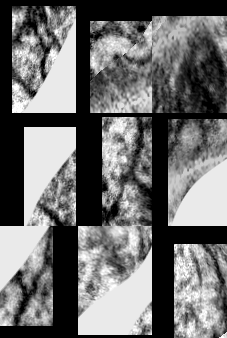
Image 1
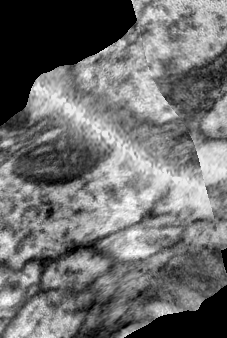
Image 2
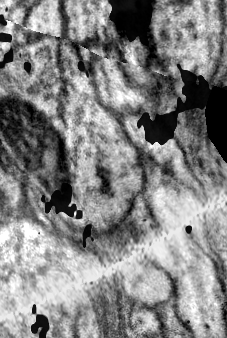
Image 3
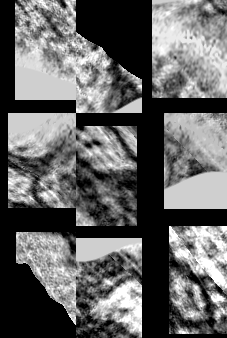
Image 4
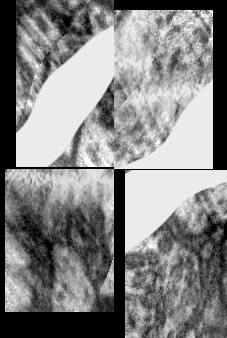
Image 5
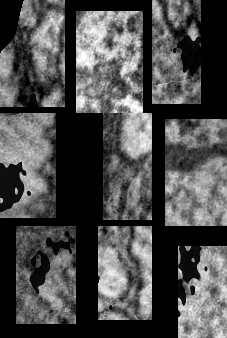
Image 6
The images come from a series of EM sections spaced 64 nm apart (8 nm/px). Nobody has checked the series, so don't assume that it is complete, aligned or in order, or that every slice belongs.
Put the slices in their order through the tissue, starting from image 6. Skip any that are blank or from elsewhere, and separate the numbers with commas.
6, 5, 4, 1, 2, 3

